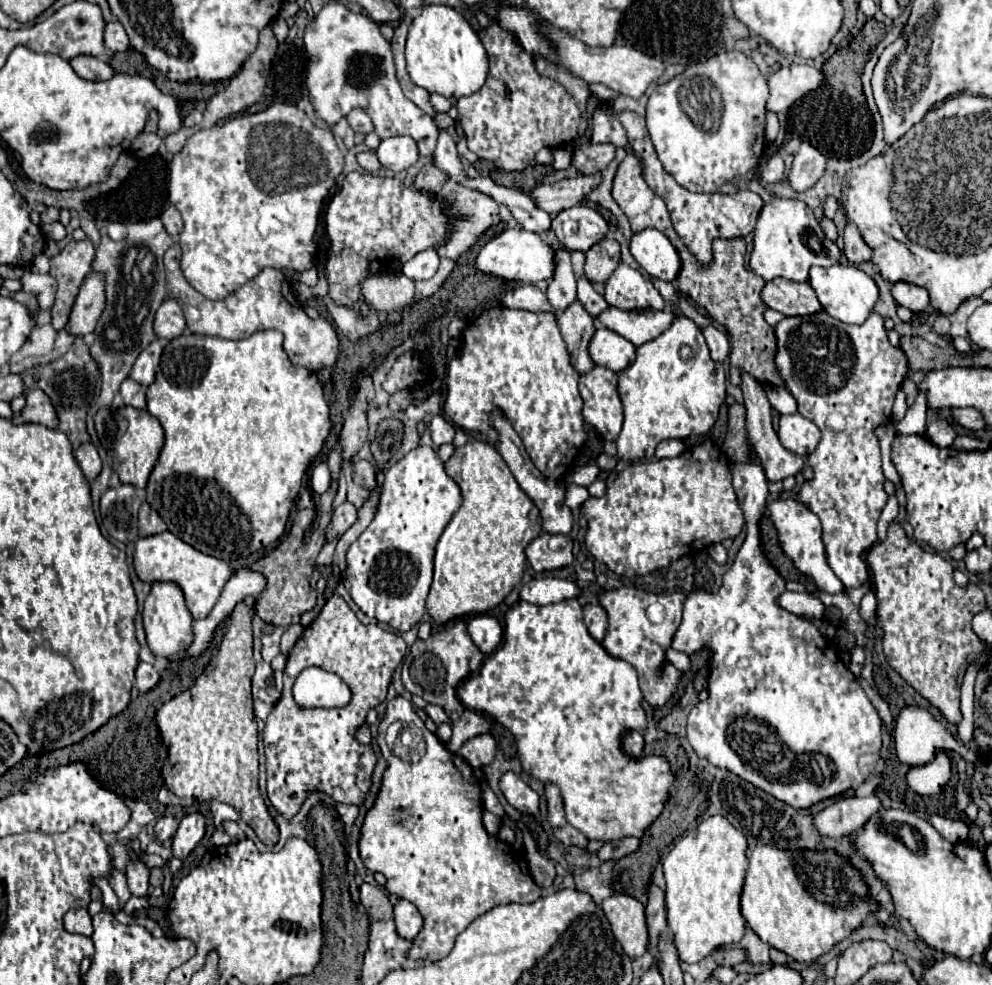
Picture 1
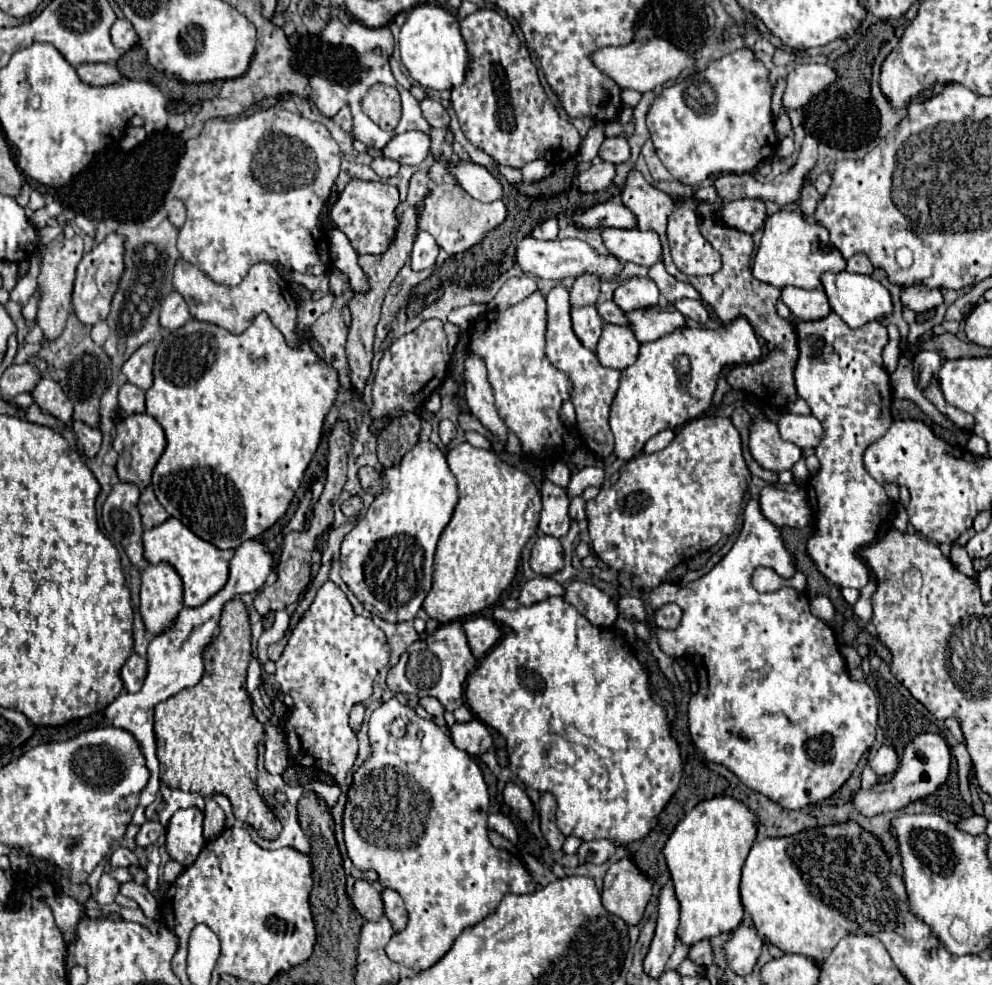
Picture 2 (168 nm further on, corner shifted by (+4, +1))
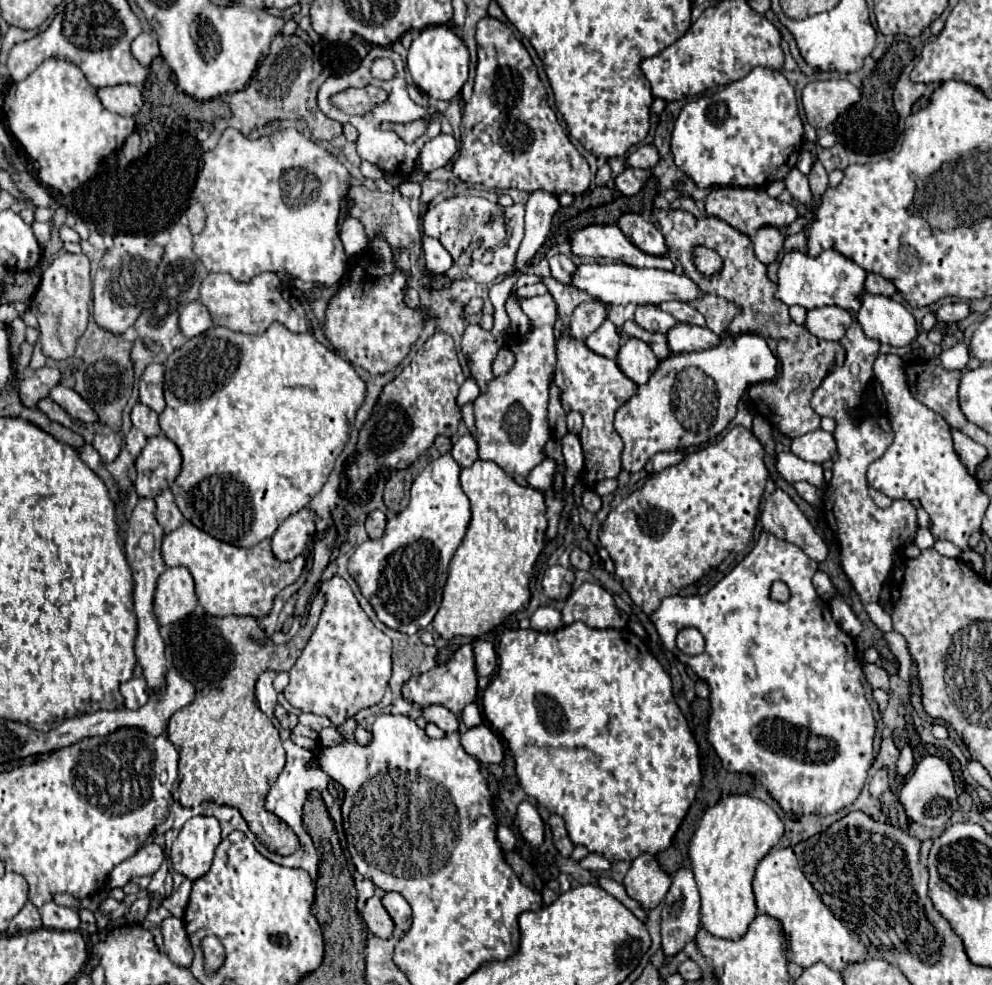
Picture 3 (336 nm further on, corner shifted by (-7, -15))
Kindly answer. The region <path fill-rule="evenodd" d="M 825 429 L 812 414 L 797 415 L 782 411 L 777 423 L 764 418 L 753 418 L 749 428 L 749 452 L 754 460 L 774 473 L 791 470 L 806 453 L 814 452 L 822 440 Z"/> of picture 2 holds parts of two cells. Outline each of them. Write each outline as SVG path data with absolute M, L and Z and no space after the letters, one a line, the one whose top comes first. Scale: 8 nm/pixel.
M782 411L777 425L784 441L796 444L806 453L814 452L825 431L822 423L812 414L797 415Z
M753 418L749 428L749 452L754 460L774 473L791 470L805 455L803 449L780 437L777 423L764 418Z

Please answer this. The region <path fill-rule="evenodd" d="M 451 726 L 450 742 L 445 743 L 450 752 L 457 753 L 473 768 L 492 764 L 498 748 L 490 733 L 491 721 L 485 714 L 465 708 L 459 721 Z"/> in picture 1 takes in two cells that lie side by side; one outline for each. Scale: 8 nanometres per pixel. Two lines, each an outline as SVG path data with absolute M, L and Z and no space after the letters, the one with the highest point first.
M465 708L459 721L451 724L451 726L453 733L451 733L450 742L445 744L450 752L457 753L468 739L490 732L491 721L485 714Z
M490 732L476 735L468 739L457 751L457 755L464 758L473 768L481 769L492 764L497 755L497 744L495 737Z

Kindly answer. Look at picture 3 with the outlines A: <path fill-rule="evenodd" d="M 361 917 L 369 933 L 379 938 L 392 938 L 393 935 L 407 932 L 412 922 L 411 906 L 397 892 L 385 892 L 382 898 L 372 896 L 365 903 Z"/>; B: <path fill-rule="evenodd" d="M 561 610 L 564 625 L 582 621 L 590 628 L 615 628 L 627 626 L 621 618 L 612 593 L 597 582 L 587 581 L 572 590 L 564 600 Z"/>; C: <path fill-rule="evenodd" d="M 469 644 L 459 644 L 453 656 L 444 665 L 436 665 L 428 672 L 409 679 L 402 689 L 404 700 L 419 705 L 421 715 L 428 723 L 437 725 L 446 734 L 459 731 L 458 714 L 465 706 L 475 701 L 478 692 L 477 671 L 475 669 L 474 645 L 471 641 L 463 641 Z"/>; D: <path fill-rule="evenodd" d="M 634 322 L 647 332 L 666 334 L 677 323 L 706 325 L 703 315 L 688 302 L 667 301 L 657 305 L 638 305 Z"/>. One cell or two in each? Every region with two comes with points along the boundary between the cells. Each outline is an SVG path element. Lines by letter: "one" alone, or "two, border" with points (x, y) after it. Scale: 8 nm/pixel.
A: two, border (381, 898), (380, 902), (396, 929)
B: one
C: two, border (422, 709), (431, 704), (439, 704), (450, 709), (456, 715)
D: two, border (655, 307), (667, 311), (678, 322)

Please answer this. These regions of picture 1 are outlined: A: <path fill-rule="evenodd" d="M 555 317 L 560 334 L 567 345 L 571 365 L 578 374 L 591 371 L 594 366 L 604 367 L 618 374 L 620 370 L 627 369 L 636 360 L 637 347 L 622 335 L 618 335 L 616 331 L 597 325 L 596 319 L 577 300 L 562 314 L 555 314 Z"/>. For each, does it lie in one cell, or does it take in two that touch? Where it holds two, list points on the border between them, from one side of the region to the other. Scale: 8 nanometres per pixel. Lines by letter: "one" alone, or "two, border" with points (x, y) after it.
A: two, border (597, 325), (588, 344), (588, 353), (595, 365)

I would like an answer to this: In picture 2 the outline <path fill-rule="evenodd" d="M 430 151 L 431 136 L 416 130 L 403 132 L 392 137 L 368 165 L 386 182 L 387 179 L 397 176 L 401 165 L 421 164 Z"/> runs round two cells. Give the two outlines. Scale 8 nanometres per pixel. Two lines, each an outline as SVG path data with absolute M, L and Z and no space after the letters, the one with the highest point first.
M412 130L396 134L379 153L389 160L406 166L416 166L426 159L431 151L431 136Z
M379 153L374 155L372 163L369 163L368 165L370 169L372 169L374 173L378 174L380 179L385 182L387 179L397 176L401 167L400 163L396 163L395 160L389 160L389 158L385 158L384 155Z

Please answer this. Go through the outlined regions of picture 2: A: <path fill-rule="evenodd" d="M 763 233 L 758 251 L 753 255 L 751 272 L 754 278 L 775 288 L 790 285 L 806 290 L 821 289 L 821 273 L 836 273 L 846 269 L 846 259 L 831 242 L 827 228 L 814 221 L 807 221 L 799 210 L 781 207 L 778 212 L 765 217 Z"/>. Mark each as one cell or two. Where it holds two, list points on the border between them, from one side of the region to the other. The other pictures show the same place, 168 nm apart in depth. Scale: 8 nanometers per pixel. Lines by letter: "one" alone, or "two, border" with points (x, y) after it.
A: one

